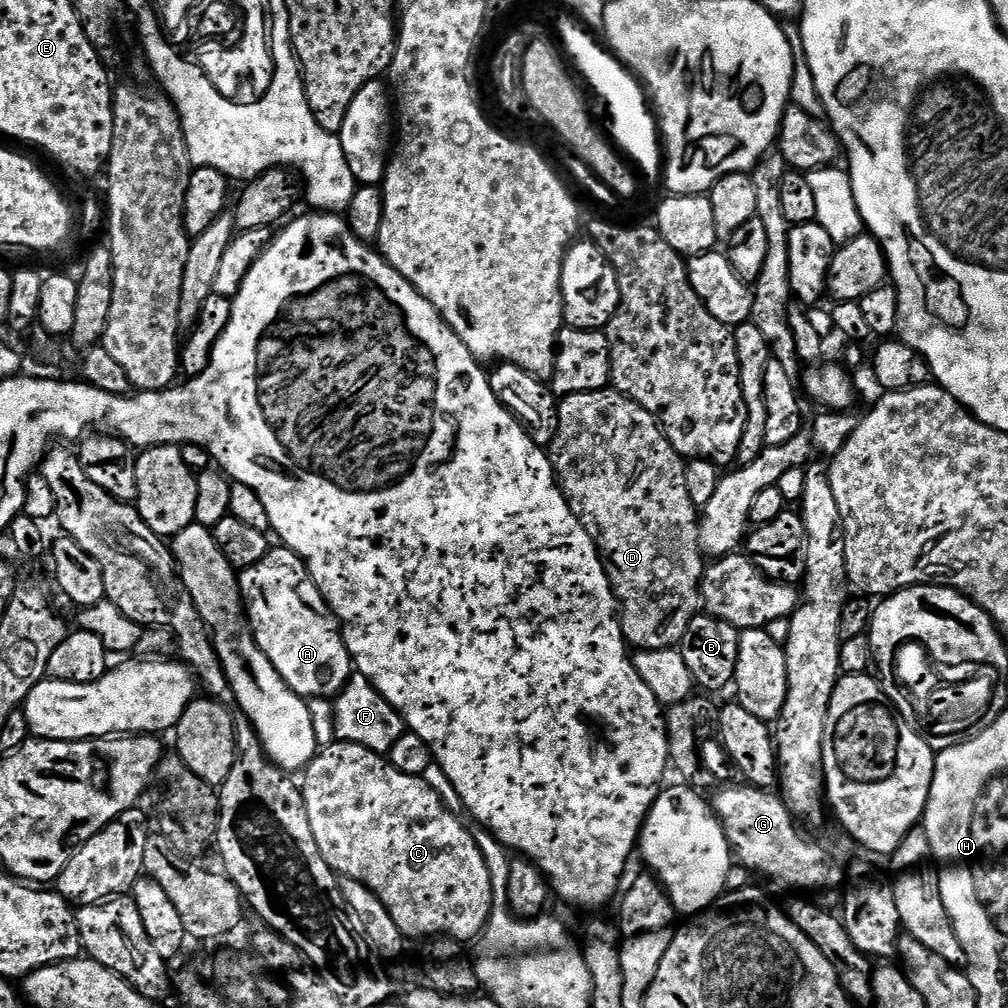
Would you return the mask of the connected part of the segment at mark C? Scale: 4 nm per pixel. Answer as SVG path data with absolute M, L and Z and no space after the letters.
M333 742L328 748L320 748L316 756L308 763L308 767L303 769L304 784L302 780L302 791L304 793L304 805L306 806L306 818L310 818L310 830L314 830L314 842L318 842L318 850L322 858L332 867L337 877L349 876L358 882L362 882L390 910L390 918L394 918L394 923L398 930L409 941L425 938L447 938L461 942L475 941L483 932L488 920L492 916L492 879L490 870L486 866L486 858L482 850L476 845L475 835L456 817L457 813L444 805L444 799L425 782L423 776L411 776L402 774L390 763L381 753L366 750L366 746L361 744L346 744L343 742Z

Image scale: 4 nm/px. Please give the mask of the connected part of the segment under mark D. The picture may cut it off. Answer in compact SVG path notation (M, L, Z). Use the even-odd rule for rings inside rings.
M606 387L601 392L583 392L563 397L558 404L560 417L558 430L554 434L550 445L550 459L552 468L556 472L556 479L561 490L564 491L566 502L570 510L582 522L582 526L590 534L600 552L600 560L604 563L604 573L616 595L620 628L624 632L624 639L636 650L662 650L663 648L676 648L680 643L682 634L686 634L686 626L695 618L702 608L700 599L700 581L704 578L706 557L700 551L700 522L698 519L698 504L692 501L692 492L688 489L688 472L684 469L685 457L679 456L674 446L659 422L652 417L641 404L623 396L621 392Z

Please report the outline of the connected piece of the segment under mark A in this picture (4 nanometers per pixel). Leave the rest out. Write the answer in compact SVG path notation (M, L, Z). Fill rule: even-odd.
M283 546L269 547L266 558L262 562L254 562L254 566L243 569L239 573L240 596L244 600L244 611L252 625L252 637L258 642L262 654L270 658L274 670L294 690L294 694L308 700L335 698L348 685L354 674L352 656L344 641L344 633L340 622L332 612L328 599L318 590L314 578L304 565L304 559Z

